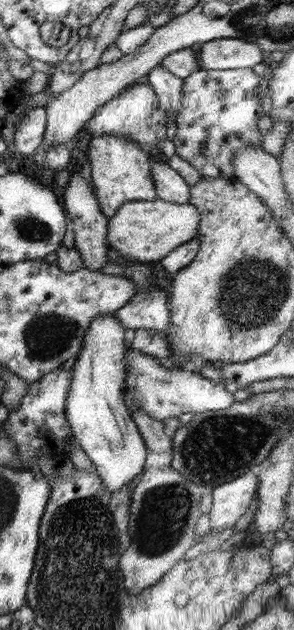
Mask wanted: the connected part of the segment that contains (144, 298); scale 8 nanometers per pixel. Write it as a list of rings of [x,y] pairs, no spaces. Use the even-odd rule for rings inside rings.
[[[150,288],[132,296],[114,315],[126,330],[152,329],[166,335],[171,316],[167,307],[168,298],[162,289]]]

